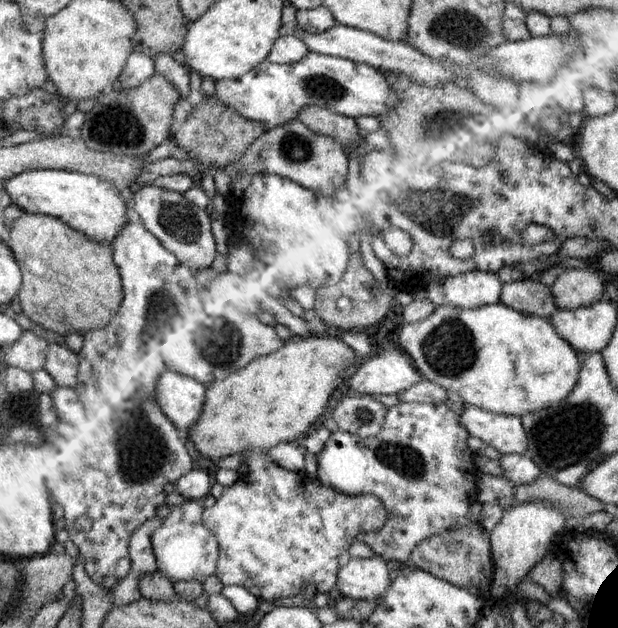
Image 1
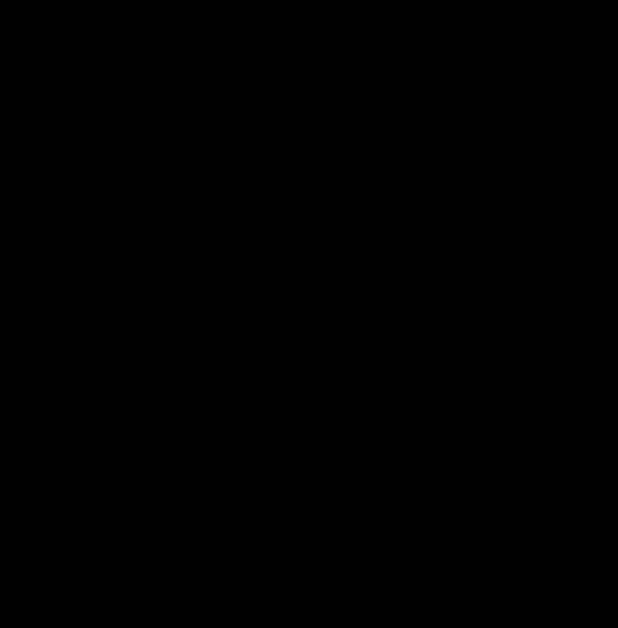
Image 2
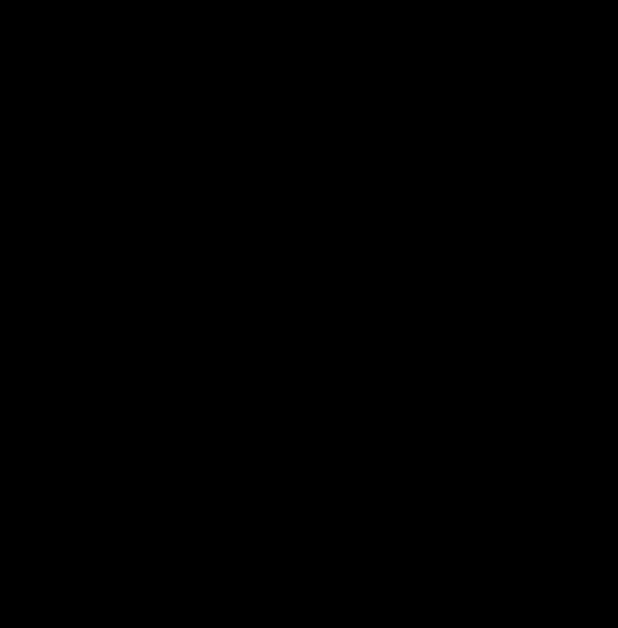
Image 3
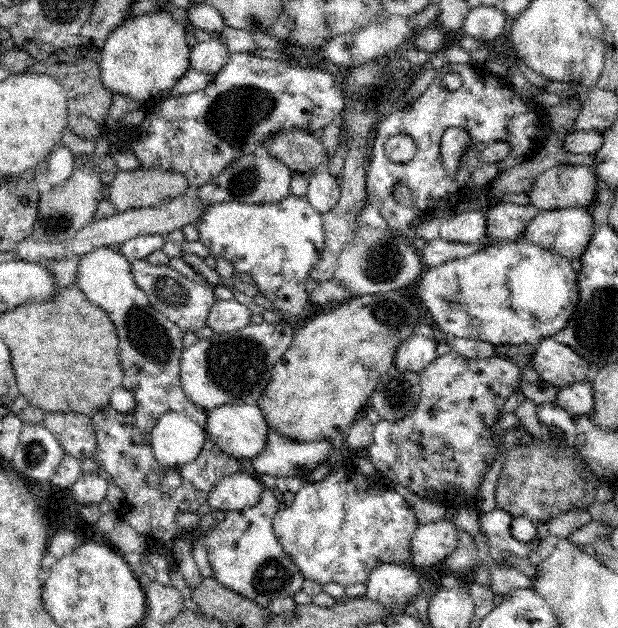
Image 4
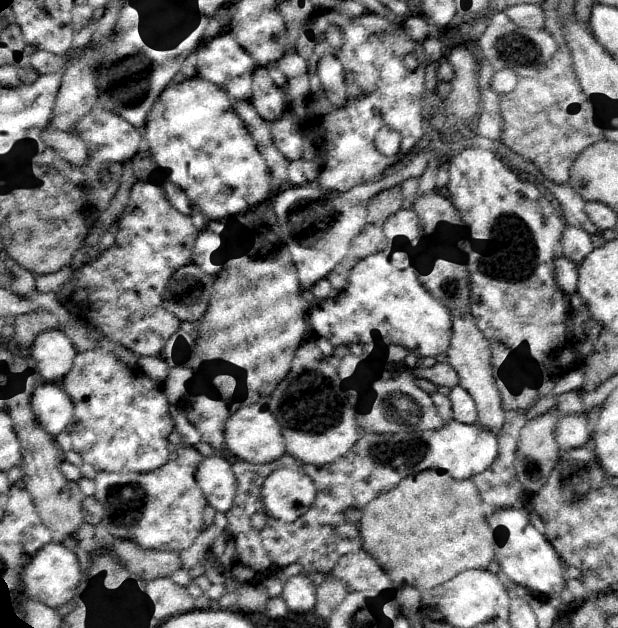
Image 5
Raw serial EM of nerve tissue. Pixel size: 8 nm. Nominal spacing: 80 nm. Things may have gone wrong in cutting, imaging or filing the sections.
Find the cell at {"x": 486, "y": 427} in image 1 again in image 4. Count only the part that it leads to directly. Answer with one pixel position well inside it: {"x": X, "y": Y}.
{"x": 559, "y": 364}

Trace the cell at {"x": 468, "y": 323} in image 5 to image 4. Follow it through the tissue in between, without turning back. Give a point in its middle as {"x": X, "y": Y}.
{"x": 174, "y": 214}

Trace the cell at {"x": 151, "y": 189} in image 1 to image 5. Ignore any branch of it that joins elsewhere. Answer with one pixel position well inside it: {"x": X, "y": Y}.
{"x": 394, "y": 402}

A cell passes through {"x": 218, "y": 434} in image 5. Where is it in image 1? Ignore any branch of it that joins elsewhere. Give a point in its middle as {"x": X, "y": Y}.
{"x": 278, "y": 530}

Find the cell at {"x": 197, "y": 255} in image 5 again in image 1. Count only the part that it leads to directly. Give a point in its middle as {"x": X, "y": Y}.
{"x": 387, "y": 372}

